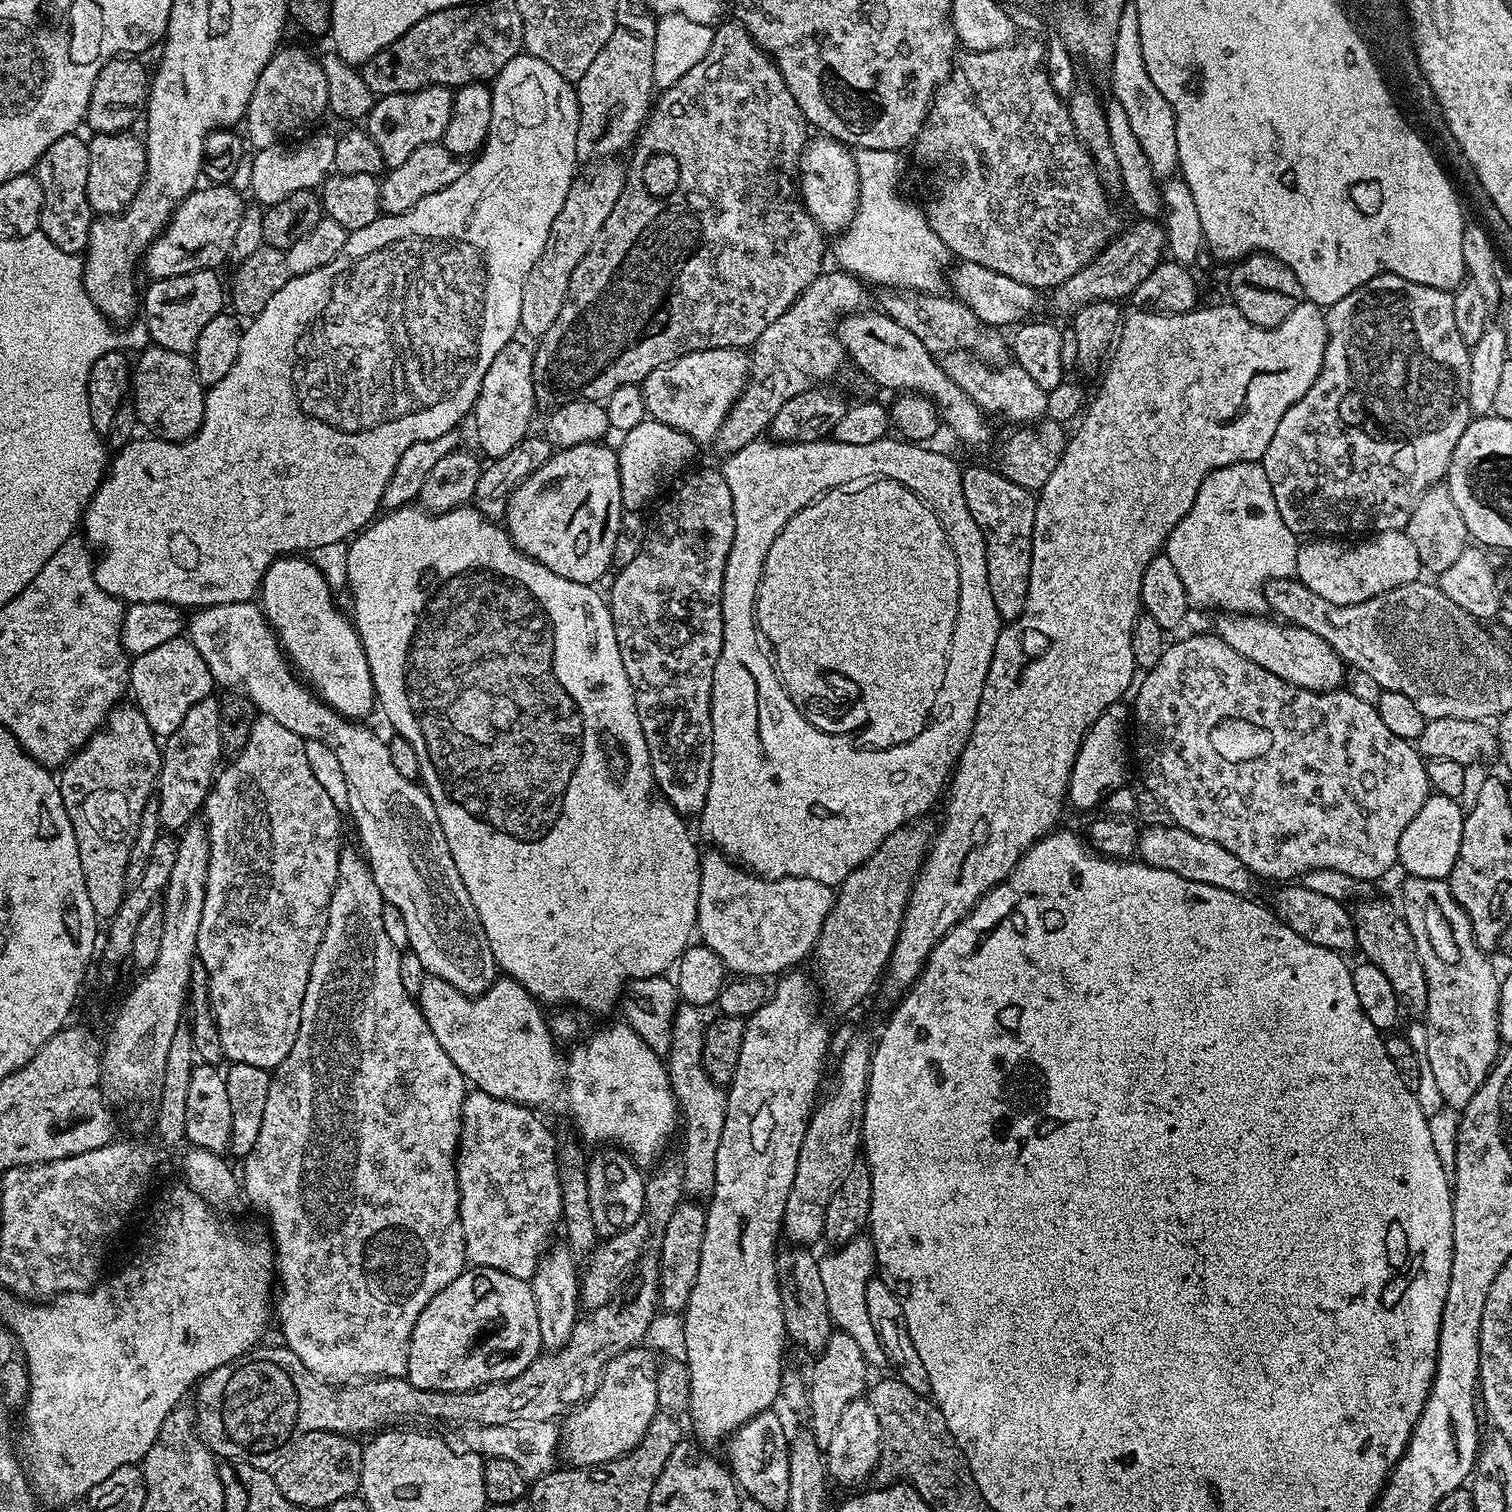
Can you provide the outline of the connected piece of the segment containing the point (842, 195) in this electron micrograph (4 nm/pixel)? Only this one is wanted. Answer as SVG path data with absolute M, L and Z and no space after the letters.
M831 138L816 139L804 149L804 159L800 161L798 191L808 213L815 218L821 229L825 233L836 234L847 228L856 213L860 197L858 166L853 151L847 145Z

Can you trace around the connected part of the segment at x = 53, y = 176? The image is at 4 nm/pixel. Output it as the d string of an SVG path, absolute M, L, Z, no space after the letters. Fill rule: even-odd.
M80 134L58 138L58 142L54 142L54 146L50 146L50 150L46 150L36 163L34 175L42 186L42 214L38 231L50 238L58 250L80 254L88 247L94 213L86 198L86 174L90 174L90 150L88 140Z

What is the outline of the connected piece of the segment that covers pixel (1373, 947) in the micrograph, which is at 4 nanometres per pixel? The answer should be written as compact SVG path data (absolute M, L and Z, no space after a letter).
M1364 898L1357 908L1351 909L1352 921L1356 924L1356 942L1359 951L1364 951L1363 959L1369 964L1378 966L1382 974L1394 986L1401 1005L1412 1012L1423 1013L1428 1006L1428 979L1422 970L1422 962L1416 957L1414 938L1406 926L1403 915L1388 900Z

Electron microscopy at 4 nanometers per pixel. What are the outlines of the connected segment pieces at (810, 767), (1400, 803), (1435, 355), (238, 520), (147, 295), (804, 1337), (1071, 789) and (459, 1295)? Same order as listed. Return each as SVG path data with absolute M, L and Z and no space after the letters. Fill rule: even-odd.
M757 438L736 453L725 455L722 460L726 486L730 486L730 498L734 502L734 528L748 528L748 548L752 548L756 536L778 538L780 532L776 520L768 520L768 516L780 516L780 512L784 512L784 500L804 496L804 480L812 480L812 488L821 488L825 493L834 488L859 485L869 478L879 478L906 486L936 515L954 550L954 558L960 563L960 615L954 622L946 678L942 690L938 690L937 707L932 709L928 723L910 742L875 750L867 746L851 748L843 735L833 734L823 727L815 728L780 683L769 653L760 648L752 652L752 644L762 640L756 626L755 589L764 560L752 560L744 566L742 576L732 576L732 586L722 586L736 592L736 600L732 600L736 623L736 668L728 672L729 653L722 651L718 654L712 683L712 777L698 821L701 834L712 843L709 845L766 880L797 876L814 878L814 882L819 884L839 886L855 868L866 862L866 858L870 858L870 854L874 854L886 837L894 834L894 830L929 811L927 808L936 800L936 788L945 787L946 774L954 768L954 758L959 757L960 749L968 741L968 733L974 730L976 701L982 698L984 675L986 670L990 670L992 646L998 642L1002 627L1000 615L992 607L990 582L984 574L984 535L982 530L978 530L978 522L974 522L974 514L970 514L970 506L966 506L966 494L962 494L961 465L956 465L944 452L927 452L923 443L892 439L870 442L866 446L850 446L850 442L837 440L781 444L768 438Z
M1214 634L1208 636L1188 636L1185 640L1176 640L1165 647L1158 666L1147 669L1139 681L1136 692L1136 708L1134 704L1134 720L1136 716L1136 744L1134 740L1134 756L1140 759L1140 776L1144 779L1143 787L1153 792L1162 802L1166 802L1166 810L1170 810L1172 823L1178 828L1190 830L1190 834L1198 834L1198 838L1206 838L1210 842L1218 842L1234 854L1234 858L1242 861L1257 877L1265 876L1276 882L1292 882L1303 877L1310 870L1342 870L1355 880L1375 882L1393 867L1397 867L1398 842L1402 838L1402 830L1410 826L1410 818L1422 810L1422 806L1430 795L1428 770L1425 757L1421 756L1417 745L1411 740L1404 740L1382 722L1377 705L1362 702L1362 698L1354 698L1350 690L1335 692L1315 692L1294 686L1278 674L1270 674L1270 670L1262 670L1258 662L1250 662L1250 658L1242 658L1238 650L1226 646L1222 638Z
M1383 272L1327 309L1324 321L1328 327L1328 341L1326 354L1322 358L1322 370L1318 378L1314 378L1314 386L1310 386L1310 390L1306 390L1306 394L1302 394L1302 398L1298 398L1298 402L1286 410L1286 414L1282 414L1282 422L1278 422L1278 430L1274 430L1274 438L1270 438L1270 446L1266 446L1262 461L1264 478L1272 491L1272 502L1280 515L1280 523L1285 524L1296 537L1308 538L1313 534L1323 534L1329 538L1344 538L1349 535L1347 532L1375 534L1404 530L1424 492L1432 485L1439 485L1447 477L1454 446L1458 446L1462 430L1466 430L1468 421L1473 419L1468 401L1472 354L1462 334L1458 334L1452 298L1451 291L1435 284L1410 282L1393 272Z
M521 54L510 58L510 62L506 62L506 66L502 66L502 70L497 74L495 80L491 81L490 87L492 90L492 105L490 106L490 130L488 131L488 137L484 147L480 149L478 155L471 161L473 164L469 163L465 167L462 178L458 178L458 182L450 182L450 186L446 186L434 194L426 194L426 198L422 198L422 202L418 202L418 206L414 206L402 214L394 214L393 216L381 214L374 222L370 222L370 226L362 226L362 230L354 230L348 234L346 246L342 246L342 250L338 254L338 258L334 258L334 262L330 262L310 274L292 276L286 282L286 286L282 286L282 290L278 290L274 294L274 298L270 298L270 302L266 302L264 309L249 323L252 325L249 328L247 325L241 331L238 358L234 362L234 366L230 366L230 374L226 374L226 378L222 378L222 382L211 385L205 391L204 421L199 430L190 439L178 441L165 440L163 438L148 438L152 440L133 438L124 449L117 451L111 457L106 469L106 475L101 480L98 490L92 496L92 501L85 508L82 517L83 539L98 553L94 560L96 581L102 590L106 590L106 594L110 594L115 600L121 601L125 605L166 602L167 604L175 604L181 610L195 610L198 608L209 608L210 606L222 606L223 604L244 606L240 604L246 603L251 596L253 599L259 593L260 586L264 582L266 570L273 562L279 560L281 556L285 554L304 554L309 550L321 549L331 543L347 541L349 538L355 537L357 532L367 528L374 519L376 514L374 512L377 509L378 511L381 509L386 482L390 482L390 474L394 474L394 468L398 466L402 454L404 452L411 452L414 442L438 438L438 434L446 434L453 431L457 427L456 423L463 416L465 419L471 413L472 407L475 406L476 399L478 398L478 390L482 386L482 378L486 378L486 370L490 370L490 362L494 362L498 350L502 350L502 346L509 344L517 335L520 326L520 315L522 314L522 286L526 282L534 262L538 262L542 250L546 250L546 242L550 238L550 226L554 226L554 218L558 218L558 210L562 210L562 202L566 202L566 194L570 194L572 182L578 175L578 167L576 168L576 155L578 155L576 139L578 138L578 114L580 113L580 107L578 106L578 98L576 97L573 81L562 78L562 74L558 74L558 70L554 70L554 66L546 66L546 62L542 62L542 58Z
M203 268L190 274L178 274L174 278L162 278L152 280L149 288L142 292L142 316L144 312L143 327L146 329L146 336L157 348L174 350L185 354L195 353L198 346L198 338L202 334L210 318L221 315L226 308L226 284L216 277L217 273L211 268Z
M788 1246L788 1249L777 1251L776 1253L776 1285L778 1286L778 1294L780 1295L780 1309L782 1310L782 1318L784 1319L784 1325L788 1331L788 1340L791 1343L796 1343L798 1347L805 1348L806 1351L812 1352L811 1354L819 1354L826 1346L826 1342L832 1336L834 1331L834 1325L830 1318L830 1306L826 1306L826 1290L822 1286L822 1274L820 1273L820 1261L814 1255L811 1256L809 1249L804 1246Z
M1121 702L1112 704L1105 710L1090 726L1090 730L1084 735L1082 746L1078 750L1078 756L1072 767L1070 782L1068 783L1067 799L1072 800L1080 808L1092 808L1107 792L1112 792L1115 788L1120 788L1124 784L1124 779L1128 776L1128 756L1130 760L1130 744L1124 741L1124 719L1129 719L1130 708L1127 703Z
M468 1266L465 1267L464 1273L461 1276L454 1278L454 1282L450 1282L450 1286L438 1290L438 1294L426 1306L426 1310L422 1310L422 1314L418 1316L418 1322L414 1326L414 1334L410 1338L408 1375L406 1378L411 1384L418 1386L418 1390L465 1392L466 1390L481 1388L484 1384L502 1384L506 1380L518 1378L541 1354L542 1334L538 1330L538 1305L534 1302L534 1290L532 1289L531 1283L522 1278L514 1278L514 1274L506 1274L502 1270Z

